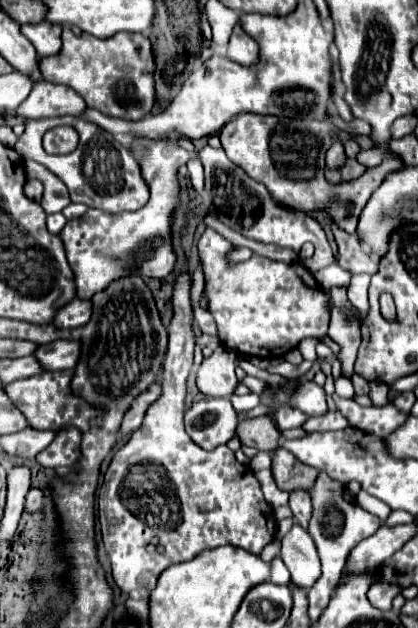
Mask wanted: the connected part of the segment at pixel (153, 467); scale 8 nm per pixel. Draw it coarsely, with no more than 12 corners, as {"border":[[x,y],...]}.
{"border":[[191,276],[163,392],[97,500],[125,592],[217,546],[261,554],[275,514],[233,450],[183,428]]}

